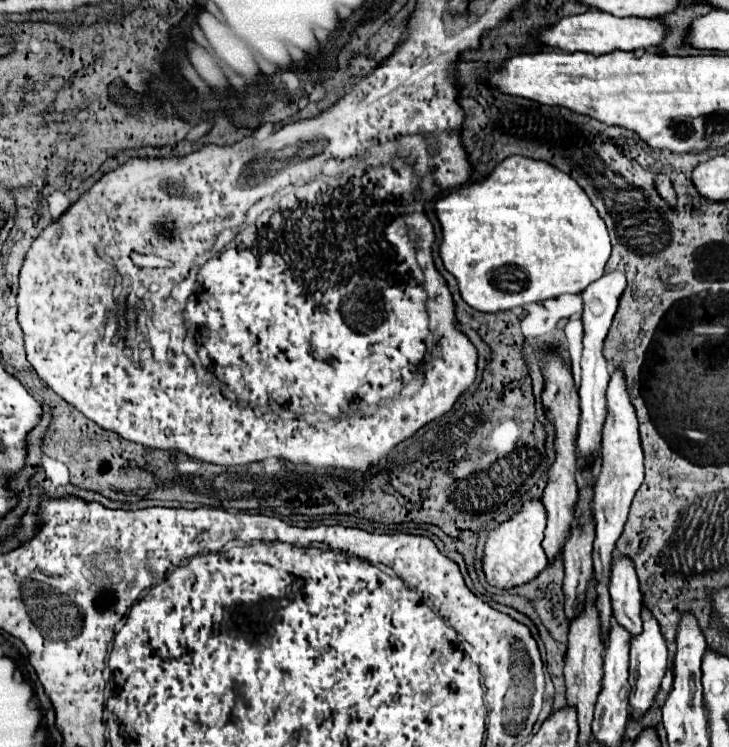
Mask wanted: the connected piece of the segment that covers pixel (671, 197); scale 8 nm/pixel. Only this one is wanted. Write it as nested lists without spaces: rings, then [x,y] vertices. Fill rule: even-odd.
[[[656,176],[656,190],[662,194],[662,198],[674,208],[676,206],[676,192],[672,186],[672,180],[668,176]]]

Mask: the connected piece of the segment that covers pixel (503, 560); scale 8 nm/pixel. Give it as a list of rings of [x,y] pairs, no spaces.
[[[536,498],[526,500],[516,514],[512,514],[506,522],[494,526],[488,532],[482,556],[482,572],[486,576],[486,582],[502,590],[532,582],[548,566],[548,558],[540,546],[544,528],[546,528],[546,510],[542,500]]]

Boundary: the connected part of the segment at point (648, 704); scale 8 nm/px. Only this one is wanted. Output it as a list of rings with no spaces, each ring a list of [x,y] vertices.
[[[642,610],[642,622],[644,622],[644,630],[640,636],[632,640],[632,646],[630,646],[630,684],[632,684],[630,706],[632,706],[634,720],[640,720],[652,708],[656,694],[660,690],[660,682],[668,668],[668,646],[660,632],[658,622],[652,618],[648,610]]]

